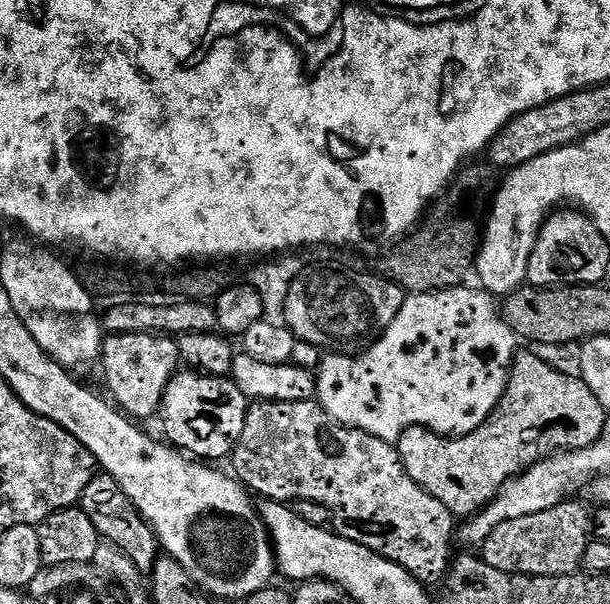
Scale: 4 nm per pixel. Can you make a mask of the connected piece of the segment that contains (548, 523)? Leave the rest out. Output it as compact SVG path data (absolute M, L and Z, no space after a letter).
M564 500L557 507L548 508L535 515L522 516L499 524L483 545L483 557L491 568L499 568L508 574L534 574L535 576L563 576L575 574L582 569L584 550L591 541L591 510L574 500Z

